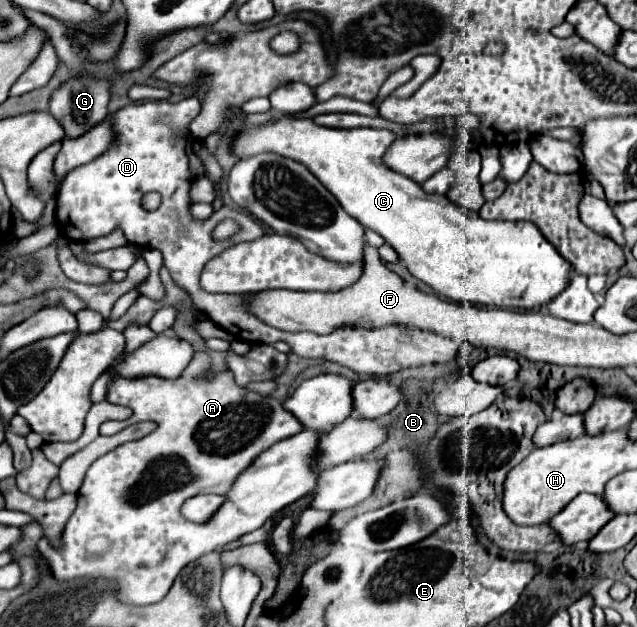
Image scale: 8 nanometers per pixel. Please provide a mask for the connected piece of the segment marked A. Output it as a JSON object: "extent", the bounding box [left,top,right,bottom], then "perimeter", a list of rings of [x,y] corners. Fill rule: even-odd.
{"extent":[37,352,319,606],"perimeter":[[[197,352],[189,362],[189,368],[177,380],[161,380],[149,376],[137,380],[115,378],[111,382],[107,401],[129,406],[133,410],[133,416],[123,421],[103,422],[100,426],[101,435],[113,435],[123,430],[125,426],[143,420],[153,420],[159,426],[149,436],[135,442],[125,442],[91,464],[77,492],[77,508],[71,514],[63,532],[65,550],[53,550],[49,542],[45,542],[45,538],[39,540],[37,548],[41,556],[49,562],[55,580],[67,582],[77,578],[85,580],[105,578],[111,582],[113,596],[119,602],[133,606],[159,602],[169,592],[177,574],[189,562],[197,560],[199,556],[205,556],[207,552],[221,550],[221,546],[261,528],[265,520],[271,518],[275,512],[279,512],[281,508],[285,508],[287,504],[295,502],[297,498],[305,496],[315,488],[317,472],[313,470],[313,462],[317,456],[319,434],[303,430],[299,420],[293,414],[285,412],[279,400],[275,398],[271,400],[269,396],[261,396],[237,386],[233,382],[231,372],[217,372],[211,382],[203,380],[201,376],[203,372],[209,372],[209,362],[211,358],[205,352]],[[301,448],[309,450],[307,460],[301,458]],[[195,494],[223,494],[223,504],[219,506],[219,512],[215,512],[207,523],[189,522],[179,514],[179,506],[183,504],[183,500]]]}

